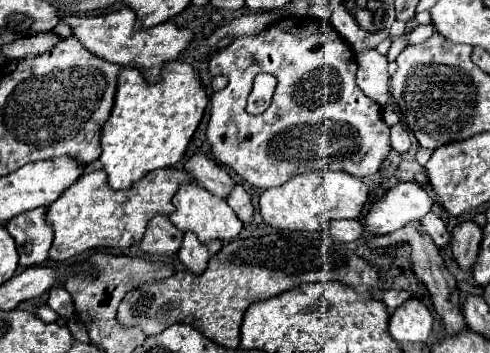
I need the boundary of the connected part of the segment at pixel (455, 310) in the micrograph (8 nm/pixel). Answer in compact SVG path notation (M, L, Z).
M410 221L408 225L404 225L402 229L398 229L396 233L392 235L384 235L384 237L374 237L366 242L369 248L386 247L386 245L392 245L394 241L406 241L412 245L412 267L414 267L414 273L416 277L428 287L430 291L430 297L432 297L432 303L434 303L434 309L438 311L438 315L442 317L444 321L444 327L448 333L458 333L464 329L466 321L464 321L464 315L462 315L462 309L460 309L460 289L456 287L456 279L448 273L442 257L440 257L440 249L434 245L434 241L420 229L420 223L416 221Z

